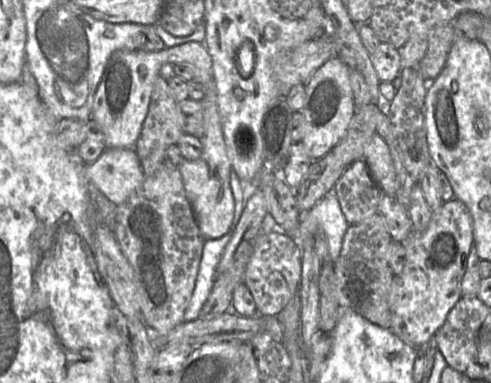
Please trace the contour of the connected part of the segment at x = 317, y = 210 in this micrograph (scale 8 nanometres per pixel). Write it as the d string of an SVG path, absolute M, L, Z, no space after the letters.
M332 192L309 212L301 214L299 235L316 235L322 232L327 239L329 256L335 262L341 253L343 239L349 226L338 199Z

